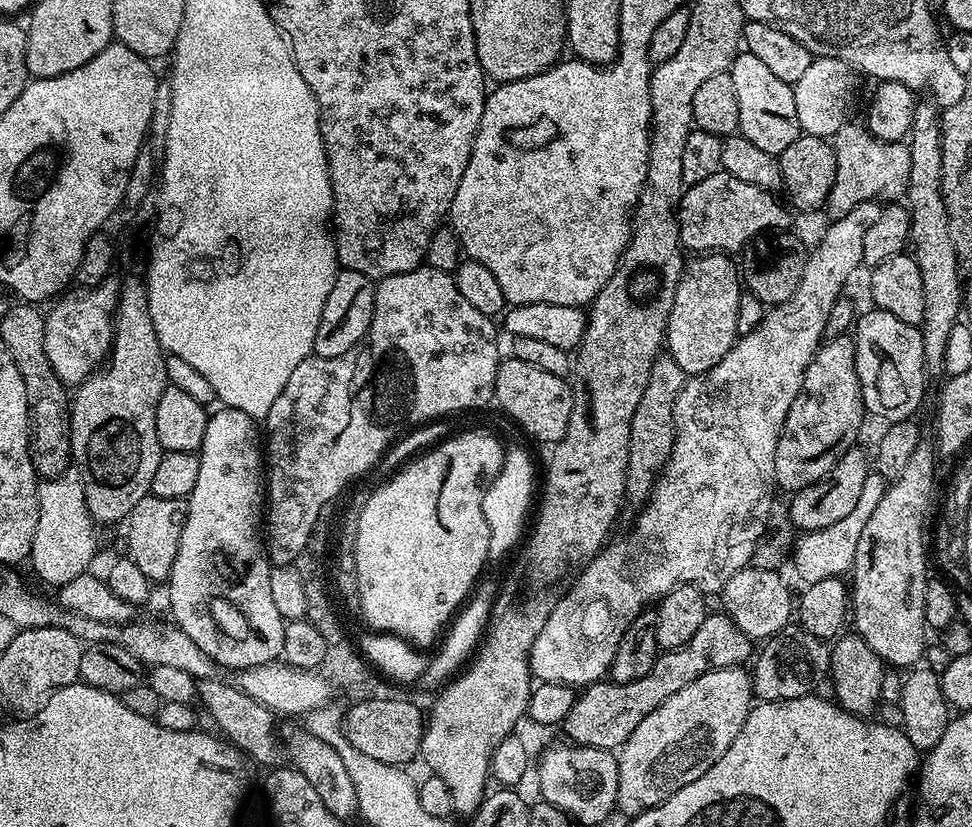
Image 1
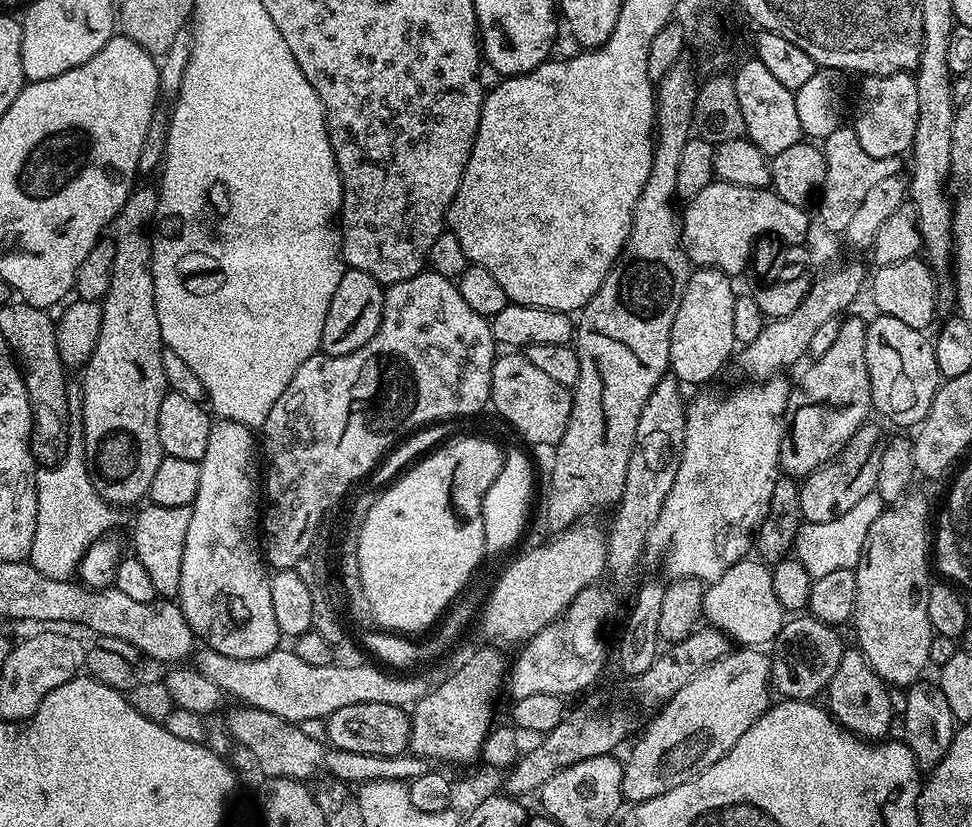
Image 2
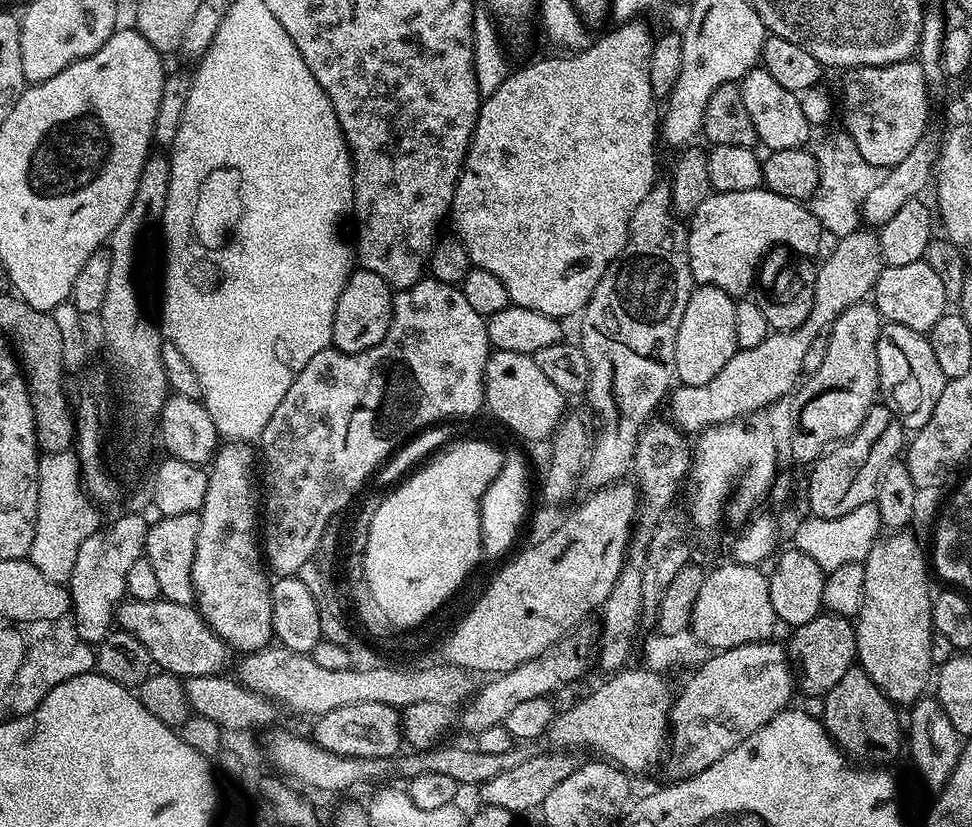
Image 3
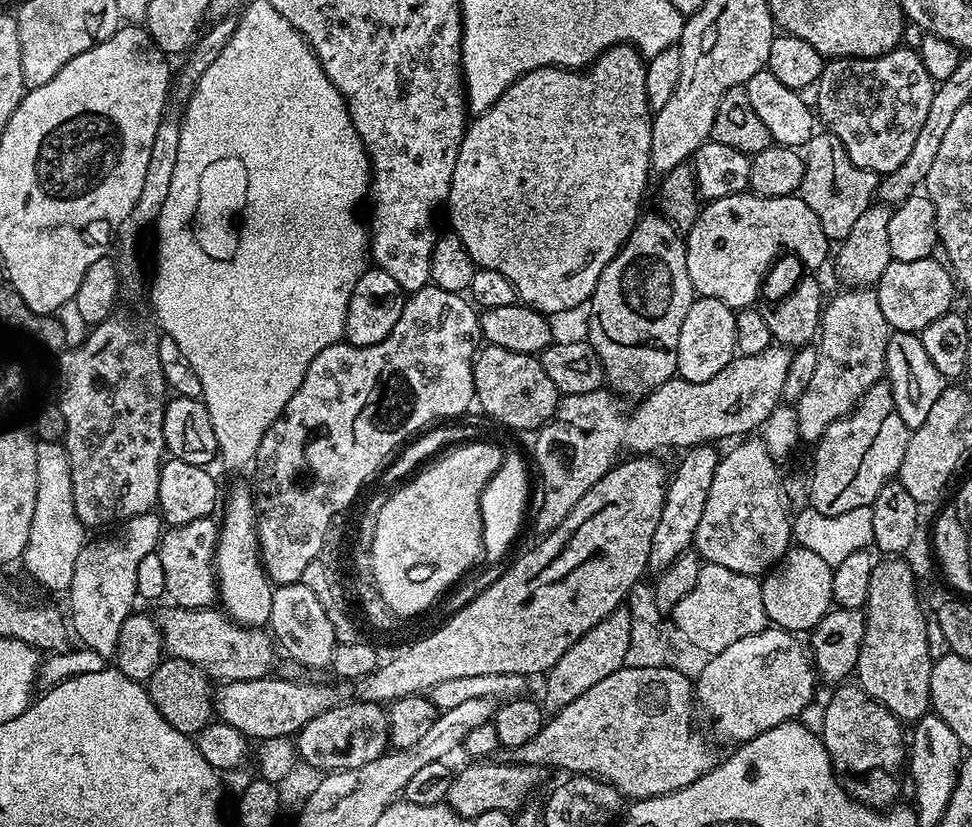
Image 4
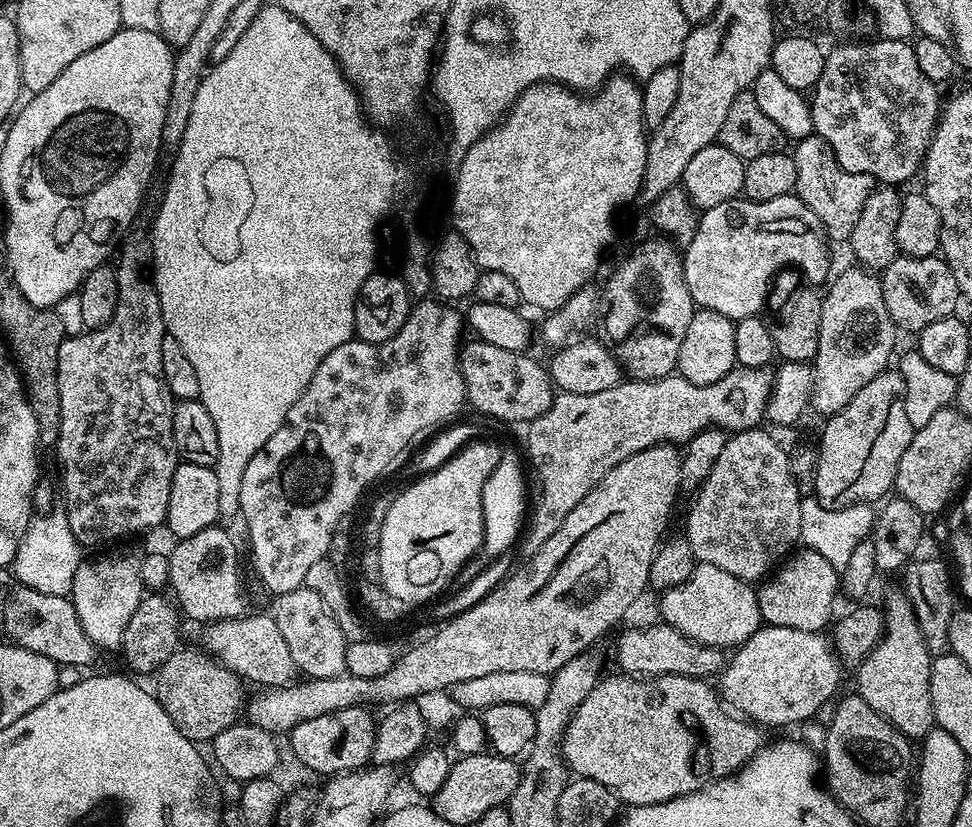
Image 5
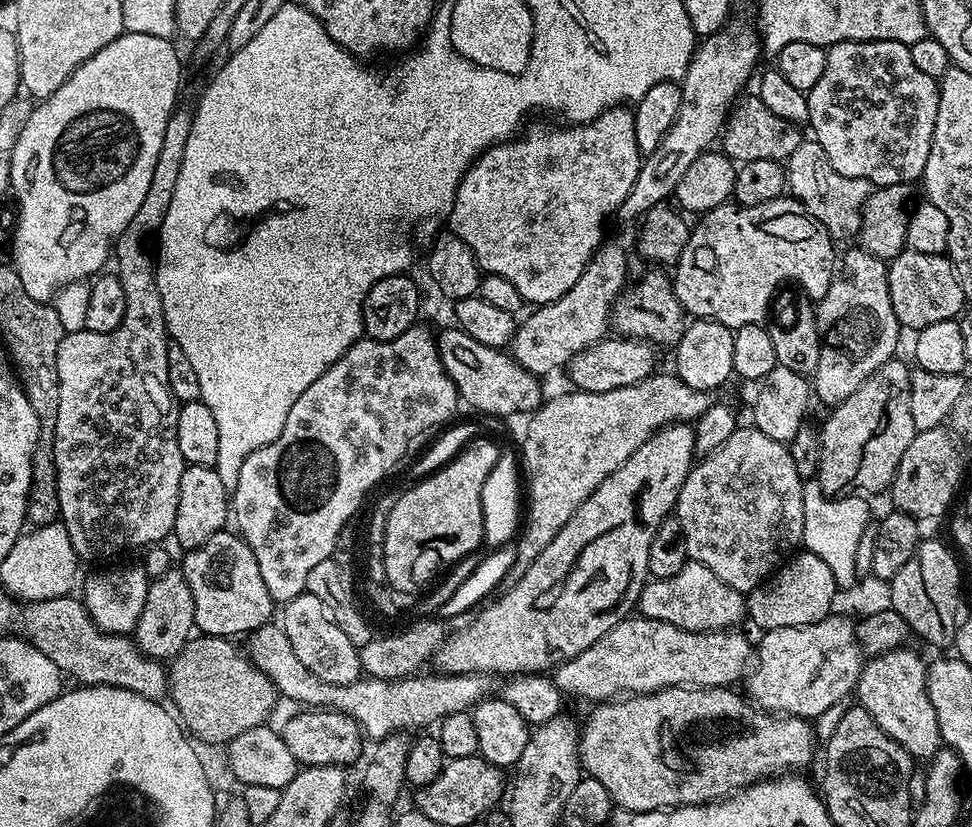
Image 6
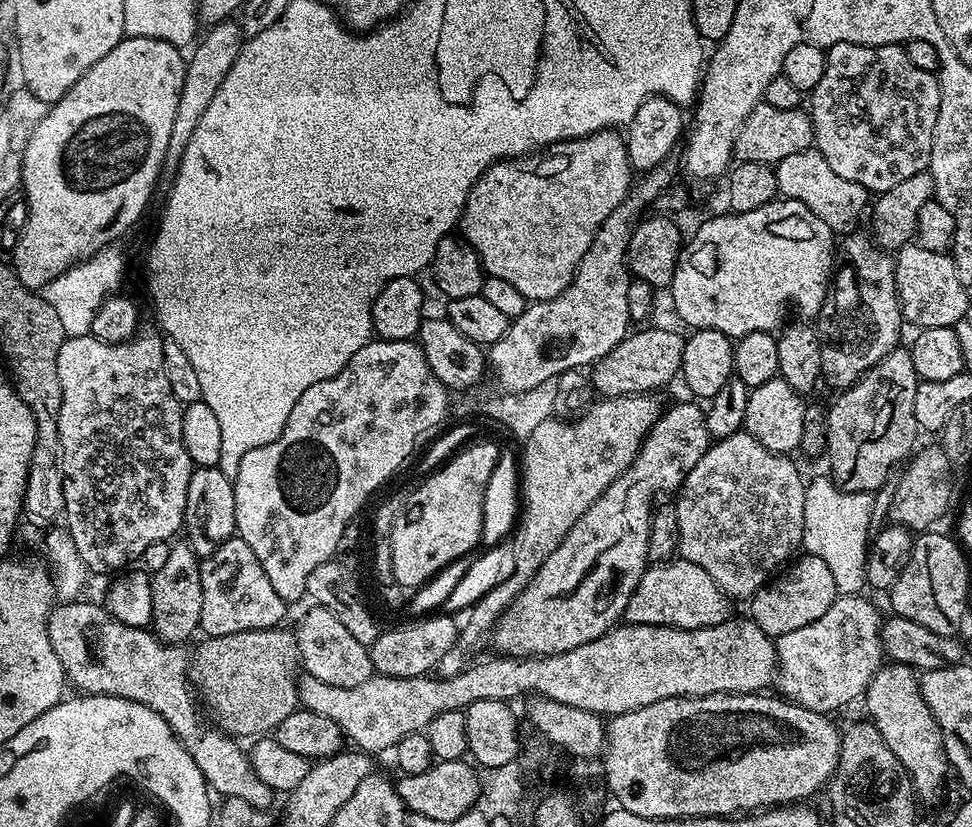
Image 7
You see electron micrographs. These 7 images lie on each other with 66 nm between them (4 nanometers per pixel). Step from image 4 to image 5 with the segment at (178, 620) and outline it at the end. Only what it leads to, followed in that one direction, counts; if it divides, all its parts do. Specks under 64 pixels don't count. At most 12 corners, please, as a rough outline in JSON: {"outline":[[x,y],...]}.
{"outline":[[272,615],[219,620],[203,650],[249,685],[285,688],[296,663]]}

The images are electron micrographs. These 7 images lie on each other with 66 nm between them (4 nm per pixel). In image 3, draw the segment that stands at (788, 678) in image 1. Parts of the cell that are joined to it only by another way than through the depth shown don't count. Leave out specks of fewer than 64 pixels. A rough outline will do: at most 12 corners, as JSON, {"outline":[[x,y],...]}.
{"outline":[[819,614],[786,640],[794,680],[823,698],[857,663],[846,616]]}

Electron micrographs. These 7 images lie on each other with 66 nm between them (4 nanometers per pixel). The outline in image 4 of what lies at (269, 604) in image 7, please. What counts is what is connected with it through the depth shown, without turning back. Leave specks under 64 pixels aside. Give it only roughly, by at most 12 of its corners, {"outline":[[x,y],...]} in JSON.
{"outline":[[215,519],[169,527],[158,551],[175,607],[217,603]]}

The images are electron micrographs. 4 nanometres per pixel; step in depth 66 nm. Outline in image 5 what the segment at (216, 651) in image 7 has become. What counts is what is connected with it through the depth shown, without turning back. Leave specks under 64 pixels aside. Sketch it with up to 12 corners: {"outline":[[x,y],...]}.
{"outline":[[177,649],[156,700],[187,740],[241,719],[243,681],[203,649]]}

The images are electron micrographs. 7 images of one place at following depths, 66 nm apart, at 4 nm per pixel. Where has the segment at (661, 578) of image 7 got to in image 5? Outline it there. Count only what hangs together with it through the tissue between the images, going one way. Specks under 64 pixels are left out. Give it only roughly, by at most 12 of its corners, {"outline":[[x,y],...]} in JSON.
{"outline":[[697,563],[660,597],[663,623],[732,650],[762,626],[757,589]]}

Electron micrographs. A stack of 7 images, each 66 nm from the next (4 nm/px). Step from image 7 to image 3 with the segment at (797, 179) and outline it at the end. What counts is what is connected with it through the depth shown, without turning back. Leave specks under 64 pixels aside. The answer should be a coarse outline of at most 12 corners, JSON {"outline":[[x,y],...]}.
{"outline":[[843,130],[814,148],[814,218],[832,238],[857,231],[866,194],[888,169],[870,166]]}

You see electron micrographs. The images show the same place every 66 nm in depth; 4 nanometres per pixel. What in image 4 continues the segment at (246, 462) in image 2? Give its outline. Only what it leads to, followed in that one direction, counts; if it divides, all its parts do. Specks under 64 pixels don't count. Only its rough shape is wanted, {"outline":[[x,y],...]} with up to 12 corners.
{"outline":[[240,484],[223,501],[216,590],[223,611],[264,628],[273,583],[260,559],[256,502]]}

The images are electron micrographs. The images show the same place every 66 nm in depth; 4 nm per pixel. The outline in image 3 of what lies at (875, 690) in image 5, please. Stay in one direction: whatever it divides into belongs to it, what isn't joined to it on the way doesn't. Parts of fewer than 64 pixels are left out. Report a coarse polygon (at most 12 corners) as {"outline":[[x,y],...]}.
{"outline":[[908,530],[862,562],[859,667],[897,706],[934,676],[930,564]]}

